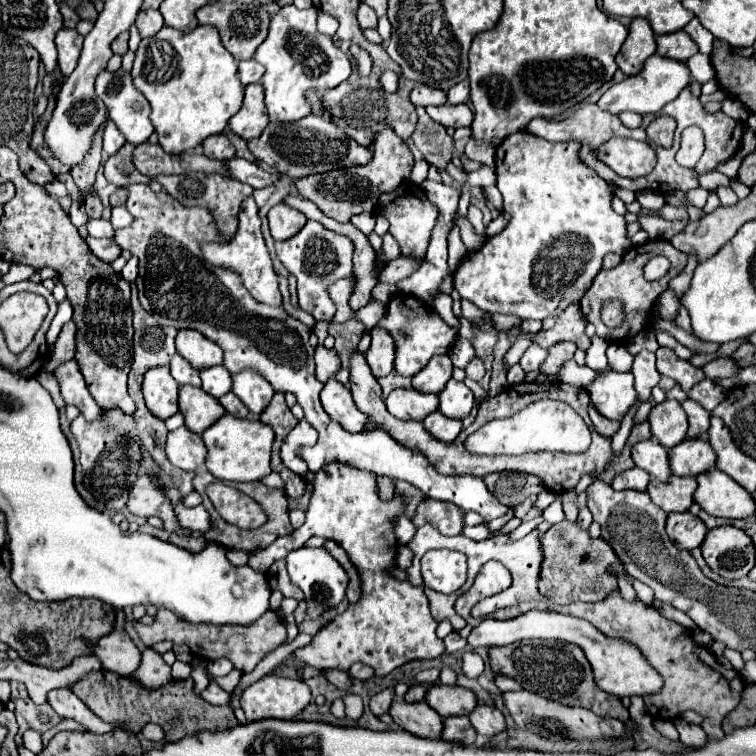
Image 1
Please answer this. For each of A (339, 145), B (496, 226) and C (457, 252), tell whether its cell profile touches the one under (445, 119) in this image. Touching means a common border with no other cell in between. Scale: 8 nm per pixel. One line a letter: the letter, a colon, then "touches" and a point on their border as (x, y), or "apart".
A: apart
B: apart
C: apart

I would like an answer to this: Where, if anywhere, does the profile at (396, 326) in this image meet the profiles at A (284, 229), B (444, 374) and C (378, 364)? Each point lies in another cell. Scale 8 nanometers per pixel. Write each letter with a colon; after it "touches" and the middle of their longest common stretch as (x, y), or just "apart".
A: apart
B: touches (428, 361)
C: touches (393, 343)

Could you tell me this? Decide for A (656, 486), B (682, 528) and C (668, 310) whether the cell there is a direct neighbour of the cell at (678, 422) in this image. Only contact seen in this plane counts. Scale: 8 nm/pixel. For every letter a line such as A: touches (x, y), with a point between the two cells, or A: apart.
A: apart
B: apart
C: apart

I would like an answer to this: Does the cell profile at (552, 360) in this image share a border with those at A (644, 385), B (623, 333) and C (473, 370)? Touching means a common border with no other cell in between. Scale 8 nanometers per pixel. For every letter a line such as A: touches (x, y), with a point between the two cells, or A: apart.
A: apart
B: apart
C: apart

